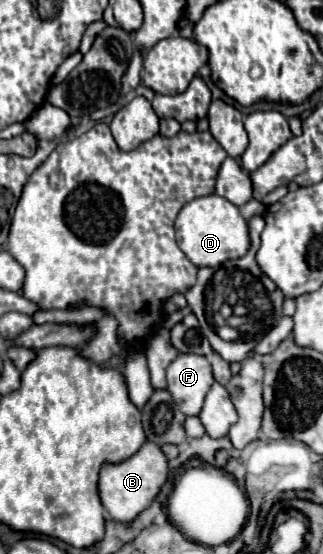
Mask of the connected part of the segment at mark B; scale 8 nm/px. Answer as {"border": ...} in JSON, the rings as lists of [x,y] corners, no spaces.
{"border":[[[146,442],[132,458],[124,460],[120,464],[104,464],[98,486],[100,486],[102,506],[106,508],[110,520],[122,522],[122,524],[132,524],[140,512],[144,512],[146,508],[152,506],[158,492],[166,484],[168,474],[170,474],[168,460],[162,454],[160,446],[156,446],[152,442]]]}

